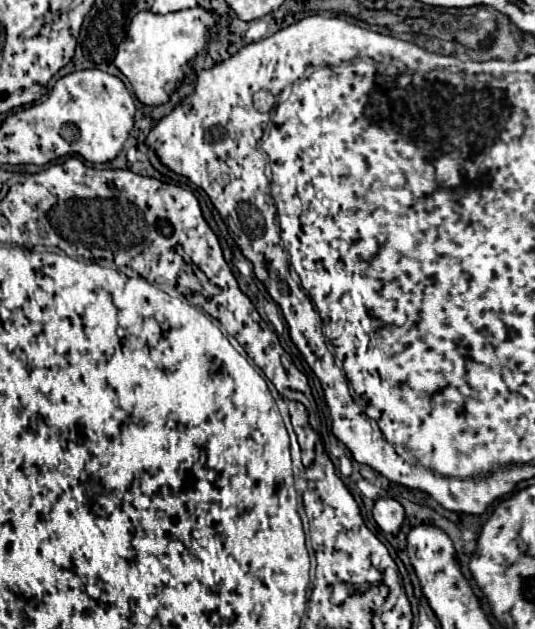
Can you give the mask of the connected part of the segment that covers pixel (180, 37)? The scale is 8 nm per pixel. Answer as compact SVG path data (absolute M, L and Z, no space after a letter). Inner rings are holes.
M191 7L183 11L173 11L167 15L139 11L127 31L125 41L119 45L115 55L115 65L129 79L133 93L145 105L163 105L169 101L171 93L185 79L185 65L199 53L205 51L209 31L219 21L215 11L205 7Z

